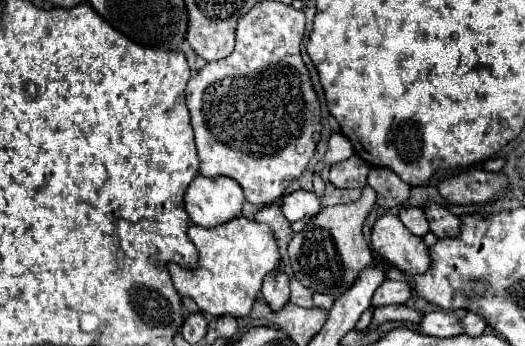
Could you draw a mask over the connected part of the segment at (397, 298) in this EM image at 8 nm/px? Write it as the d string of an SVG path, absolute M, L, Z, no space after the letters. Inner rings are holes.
M384 280L376 292L372 306L386 306L386 304L406 304L412 296L412 286L408 282L394 282L394 280Z

